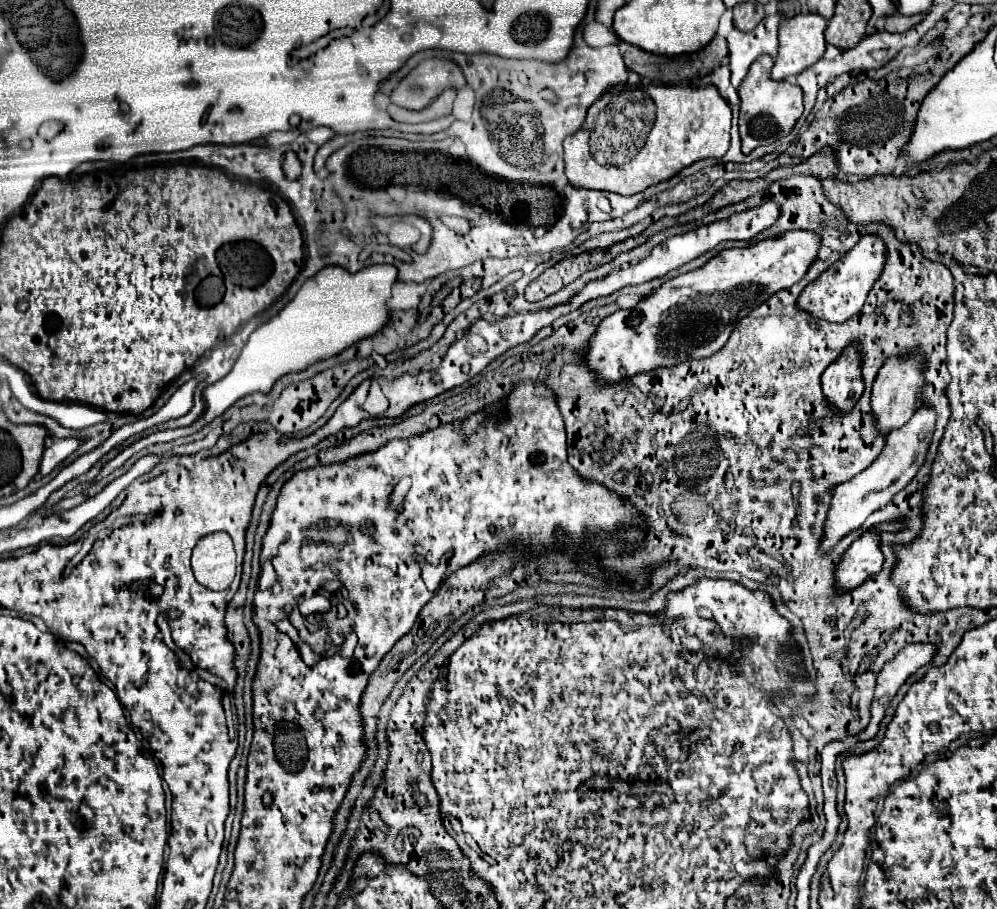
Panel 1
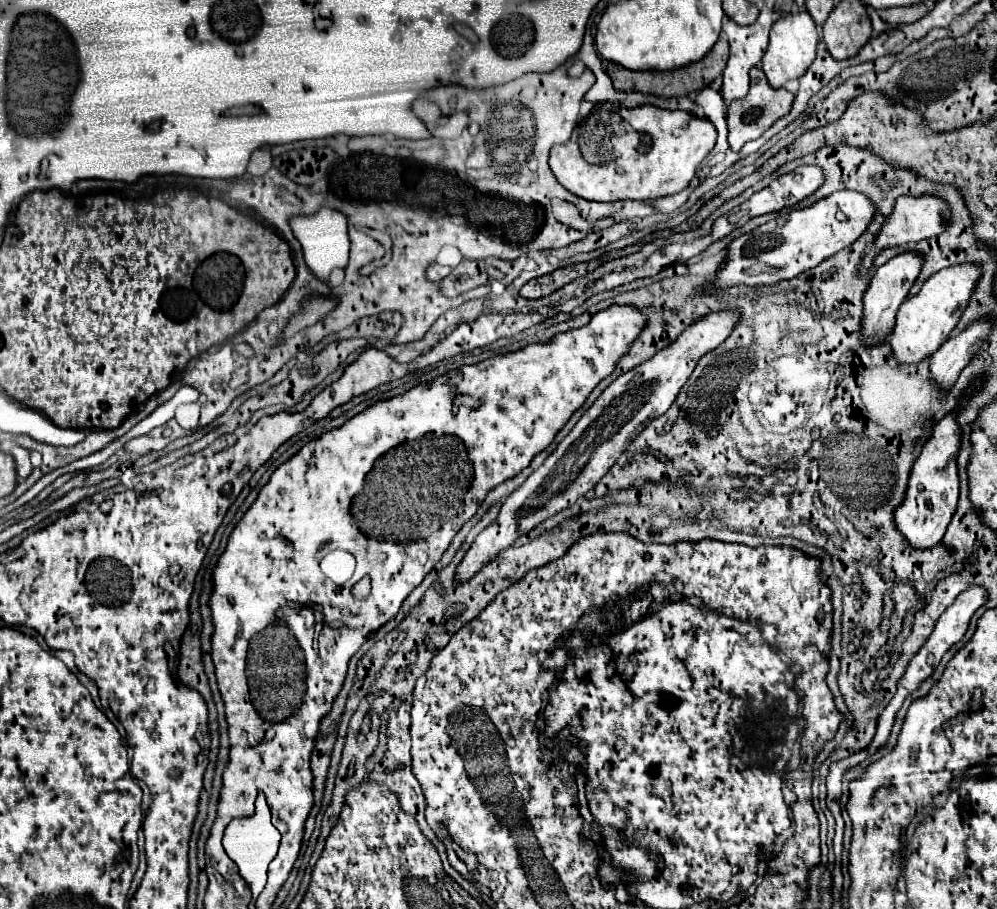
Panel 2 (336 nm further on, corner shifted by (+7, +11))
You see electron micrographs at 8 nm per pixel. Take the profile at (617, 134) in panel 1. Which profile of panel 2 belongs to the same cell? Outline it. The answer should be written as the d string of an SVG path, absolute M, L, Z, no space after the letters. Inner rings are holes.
M595 105L593 109L575 129L571 139L565 145L553 145L551 149L551 171L557 181L571 193L589 199L589 201L619 201L619 199L639 199L649 201L663 195L673 195L683 191L691 179L699 163L713 151L717 129L709 119L695 117L687 111L667 111L655 105L639 105L633 109L615 111L615 107Z

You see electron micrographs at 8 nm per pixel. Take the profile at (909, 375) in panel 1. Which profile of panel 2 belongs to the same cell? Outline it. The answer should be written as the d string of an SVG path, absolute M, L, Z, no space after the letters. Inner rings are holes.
M953 265L931 275L917 295L903 301L897 311L895 329L889 337L891 353L899 365L919 365L949 339L949 333L953 331L963 309L967 307L977 279L979 269L975 265Z

